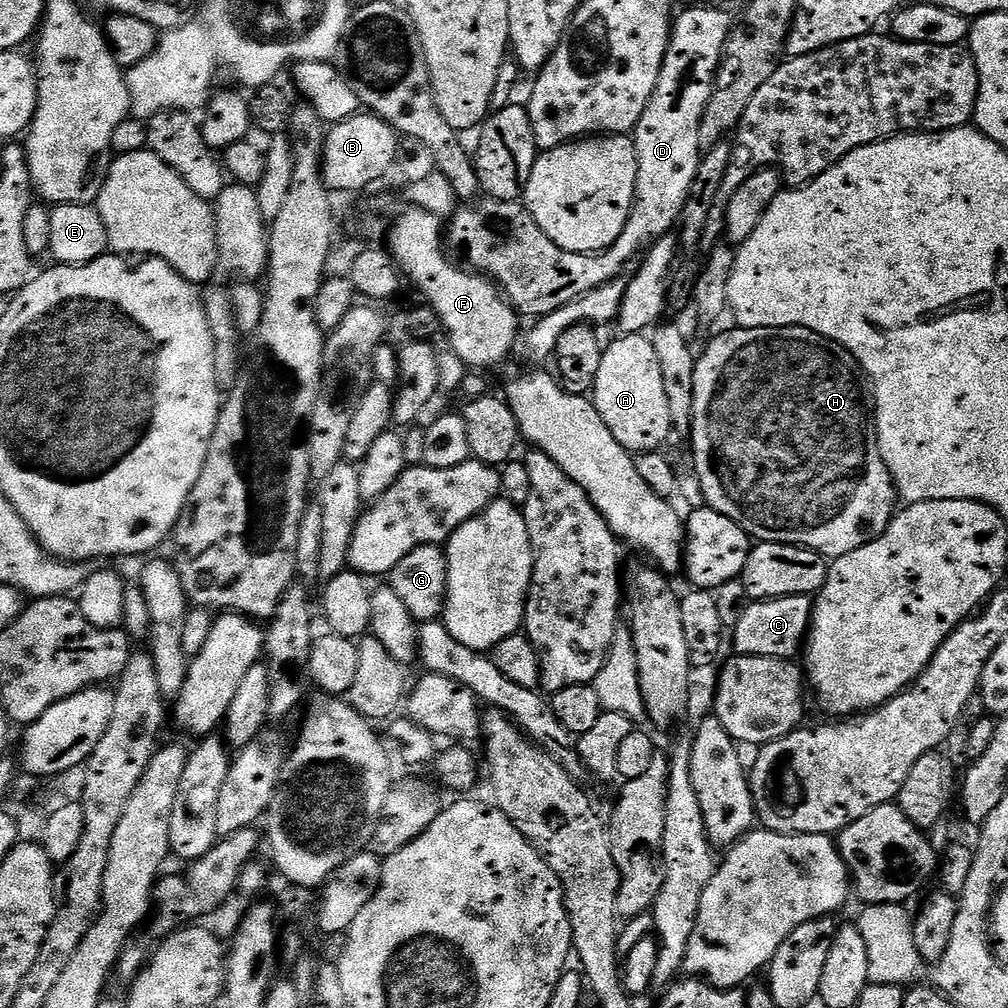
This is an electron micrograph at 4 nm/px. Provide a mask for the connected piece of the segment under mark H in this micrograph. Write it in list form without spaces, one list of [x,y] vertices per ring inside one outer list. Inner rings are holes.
[[[733,327],[733,332],[716,336],[699,353],[694,370],[694,406],[690,417],[692,436],[692,460],[696,463],[696,476],[700,479],[703,503],[726,514],[742,530],[746,530],[753,541],[762,544],[799,544],[810,548],[825,558],[845,556],[871,540],[877,540],[898,511],[898,493],[882,458],[878,446],[878,434],[874,419],[874,397],[870,381],[860,368],[860,363],[841,344],[827,340],[822,334],[805,328],[742,328]]]

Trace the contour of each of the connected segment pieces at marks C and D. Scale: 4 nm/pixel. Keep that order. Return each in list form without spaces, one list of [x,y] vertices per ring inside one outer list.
[[[787,596],[773,600],[753,600],[745,607],[736,628],[731,629],[730,644],[736,647],[735,651],[741,656],[761,656],[775,660],[791,661],[796,651],[799,653],[805,647],[808,630],[812,626],[812,596]]]
[[[688,8],[673,19],[672,36],[654,94],[634,129],[634,202],[622,234],[607,250],[595,254],[562,250],[541,232],[523,203],[484,198],[460,206],[452,221],[447,221],[442,236],[447,251],[453,257],[468,256],[467,267],[495,281],[521,317],[549,316],[611,280],[621,279],[624,267],[636,255],[637,259],[680,223],[702,155],[698,126],[716,87],[716,67],[733,23],[734,16],[720,8]]]

